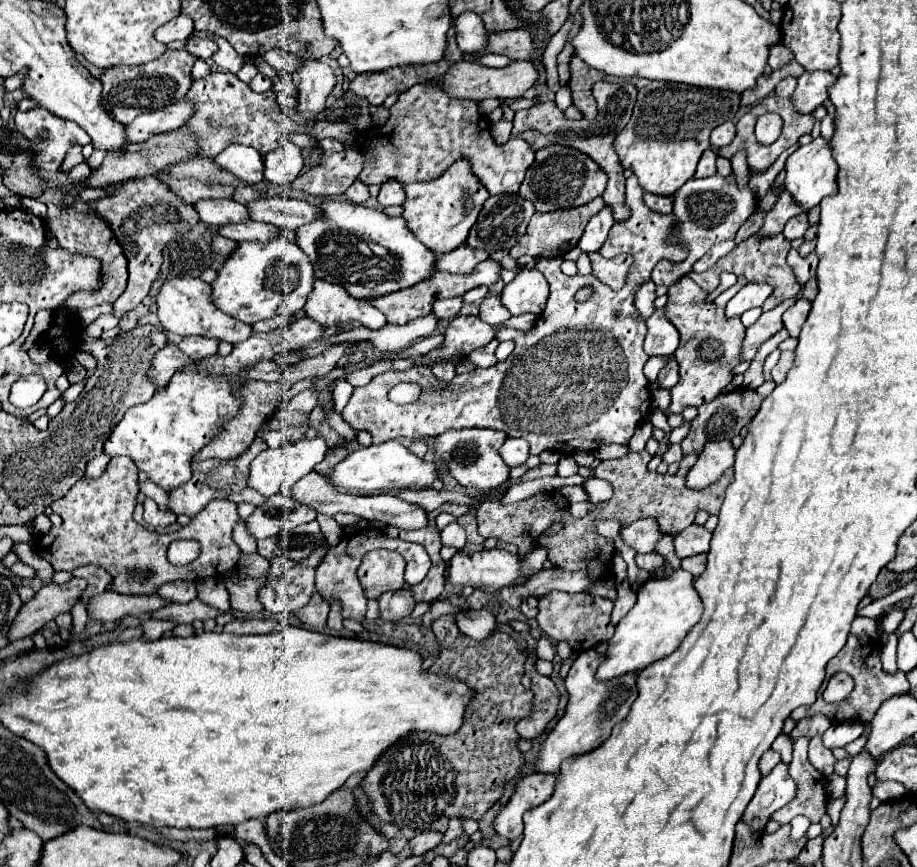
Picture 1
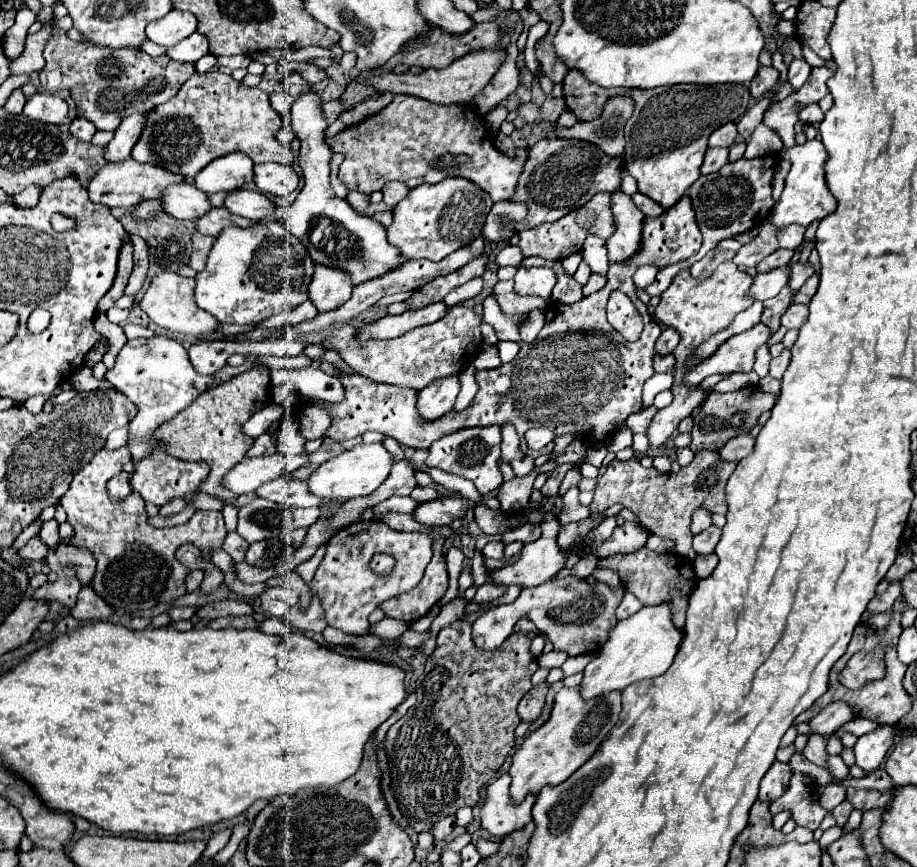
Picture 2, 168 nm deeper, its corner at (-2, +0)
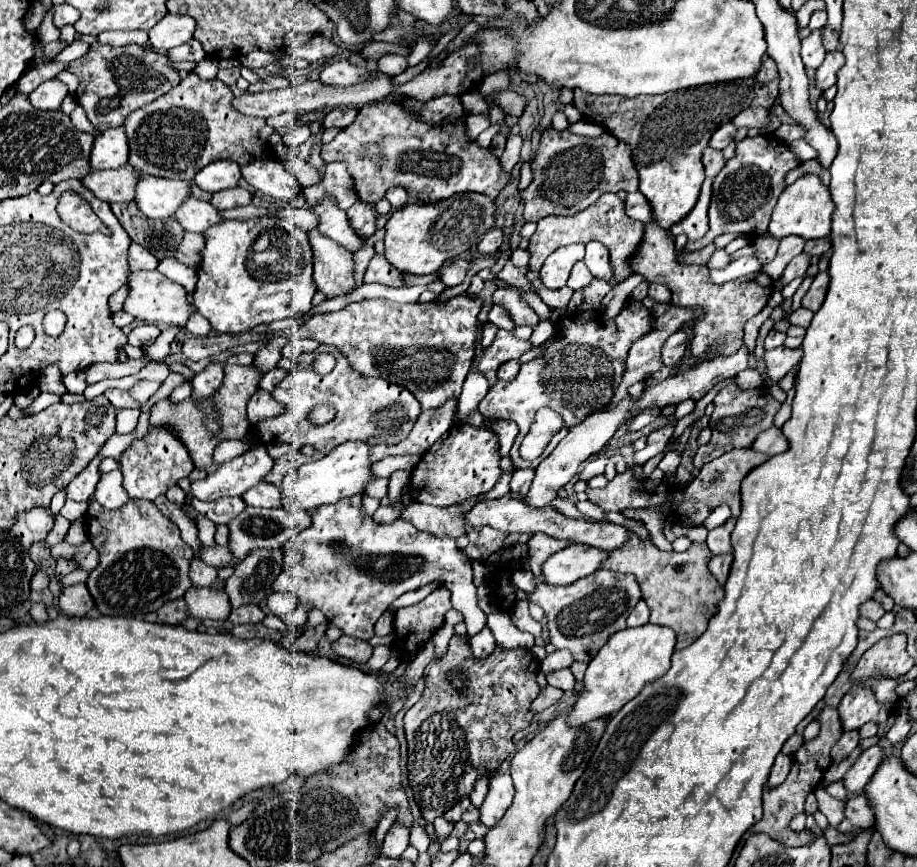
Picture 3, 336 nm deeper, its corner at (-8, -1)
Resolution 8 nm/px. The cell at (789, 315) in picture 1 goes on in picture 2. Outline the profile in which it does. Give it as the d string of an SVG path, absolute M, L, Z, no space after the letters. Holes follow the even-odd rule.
M791 303L791 307L781 317L781 325L785 329L801 329L801 325L807 321L807 315L809 315L809 307L807 305Z

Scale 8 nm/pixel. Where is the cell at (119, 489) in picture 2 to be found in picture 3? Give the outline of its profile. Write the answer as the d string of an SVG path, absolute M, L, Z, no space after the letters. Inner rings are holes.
M113 470L109 474L103 474L97 488L95 488L95 492L91 494L91 500L99 502L107 510L121 508L129 500L127 490L121 484L121 472Z

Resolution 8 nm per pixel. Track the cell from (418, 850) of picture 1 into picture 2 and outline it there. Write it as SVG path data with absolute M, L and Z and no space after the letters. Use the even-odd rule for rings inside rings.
M445 817L441 821L437 821L437 825L433 825L433 829L429 829L429 833L433 833L435 837L435 843L443 841L455 827L455 817Z

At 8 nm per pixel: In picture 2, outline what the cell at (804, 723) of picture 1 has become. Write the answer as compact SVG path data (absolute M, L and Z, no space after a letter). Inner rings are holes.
M837 701L837 703L829 703L821 713L817 713L809 721L809 727L811 727L811 733L831 737L843 723L851 719L853 719L853 709L847 703Z

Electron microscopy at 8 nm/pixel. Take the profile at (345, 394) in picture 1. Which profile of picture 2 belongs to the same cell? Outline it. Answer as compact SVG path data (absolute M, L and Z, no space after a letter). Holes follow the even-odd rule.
M305 367L305 369L277 369L271 371L271 383L295 383L295 387L301 391L303 397L317 397L327 403L337 403L345 399L345 389L337 377L331 377L323 373L317 367Z

